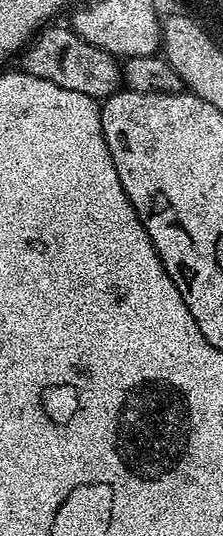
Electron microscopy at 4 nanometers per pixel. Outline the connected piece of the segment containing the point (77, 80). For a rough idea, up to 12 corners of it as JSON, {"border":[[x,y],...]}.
{"border":[[47,26],[21,52],[32,79],[105,101],[120,63],[69,26]]}

